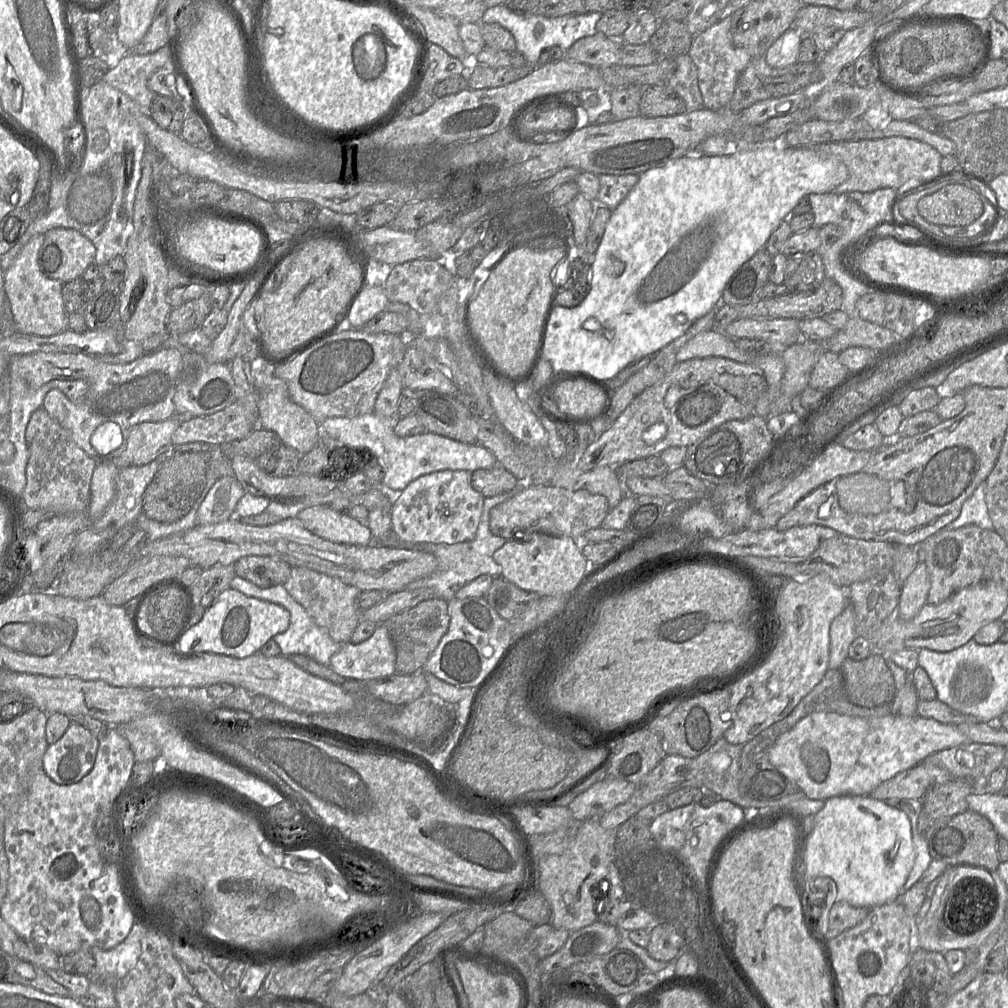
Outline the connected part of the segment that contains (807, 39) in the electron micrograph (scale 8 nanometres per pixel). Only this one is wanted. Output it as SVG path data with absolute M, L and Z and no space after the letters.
M802 35L798 61L795 64L777 68L768 65L765 56L752 57L738 78L734 94L728 104L727 110L731 112L741 112L763 100L778 98L799 91L812 90L818 85L821 79L819 62L823 54L809 35Z

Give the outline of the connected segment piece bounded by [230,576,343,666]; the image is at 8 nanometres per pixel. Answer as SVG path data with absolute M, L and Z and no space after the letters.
M235 576L231 581L230 587L246 596L280 605L289 611L290 624L288 629L272 638L279 645L281 655L306 655L322 665L330 666L331 657L341 649L343 644L335 642L326 629L318 626L304 607L287 592L283 585L262 588L246 579Z

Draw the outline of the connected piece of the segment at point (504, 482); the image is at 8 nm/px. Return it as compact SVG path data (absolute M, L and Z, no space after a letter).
M502 465L477 469L471 473L471 484L484 498L507 493L517 486L516 477Z

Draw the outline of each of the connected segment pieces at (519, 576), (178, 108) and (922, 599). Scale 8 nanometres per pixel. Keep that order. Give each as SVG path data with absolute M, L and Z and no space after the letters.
M546 533L524 534L524 538L525 542L507 541L493 554L502 568L502 576L523 590L543 596L567 595L576 591L580 581L595 570L581 552L581 540Z
M157 94L148 108L148 115L162 129L180 133L185 119L185 108L179 101Z
M920 561L902 585L897 615L904 620L913 619L927 603L929 589L929 573Z

